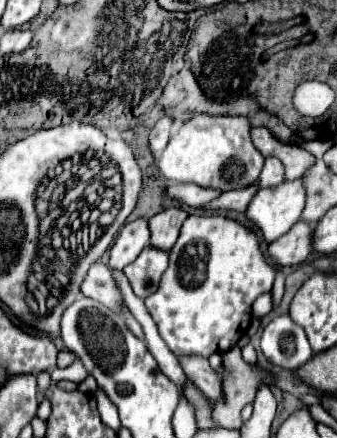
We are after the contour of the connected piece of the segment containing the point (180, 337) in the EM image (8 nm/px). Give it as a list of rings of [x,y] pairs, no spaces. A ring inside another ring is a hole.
[[[220,213],[190,215],[182,225],[176,245],[170,249],[170,265],[162,275],[162,283],[158,291],[146,299],[146,307],[158,325],[160,337],[176,357],[198,355],[208,359],[214,353],[226,353],[246,335],[252,323],[252,303],[260,293],[270,291],[272,283],[274,267],[266,261],[254,229]]]

